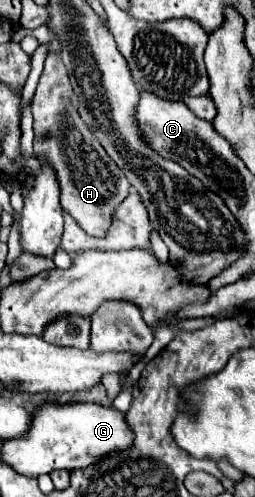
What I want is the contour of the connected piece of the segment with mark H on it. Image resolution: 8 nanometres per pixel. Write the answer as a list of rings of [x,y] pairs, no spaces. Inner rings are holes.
[[[50,51],[44,63],[44,71],[42,77],[38,81],[38,89],[32,101],[32,115],[34,115],[34,151],[36,155],[46,155],[48,161],[52,163],[52,167],[58,173],[58,181],[60,181],[60,203],[64,207],[64,211],[68,211],[76,223],[90,235],[94,237],[104,237],[104,233],[108,233],[108,225],[112,223],[112,213],[116,211],[116,205],[120,205],[120,201],[124,201],[124,197],[128,197],[128,179],[124,177],[124,171],[108,157],[108,153],[102,149],[102,145],[96,141],[96,137],[92,135],[92,131],[88,131],[86,123],[80,121],[80,115],[76,111],[76,107],[72,105],[72,87],[68,81],[68,71],[64,67],[64,63],[60,61],[58,53]],[[46,131],[52,133],[52,137],[44,139]]]

